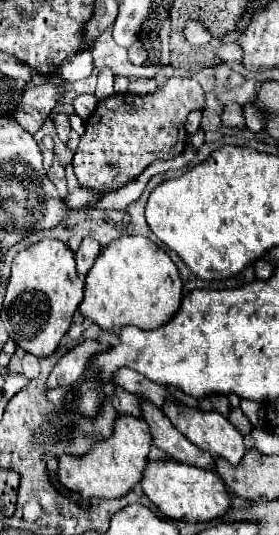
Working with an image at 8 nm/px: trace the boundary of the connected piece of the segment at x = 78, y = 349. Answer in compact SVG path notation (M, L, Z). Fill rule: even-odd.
M86 339L80 345L76 345L74 349L70 349L52 369L52 373L48 375L46 387L54 389L54 387L68 387L74 385L78 381L78 377L84 375L88 361L100 353L108 349L106 345L100 345L96 339Z

